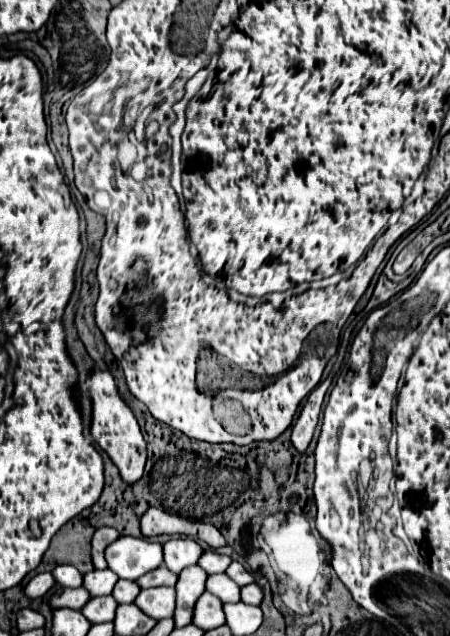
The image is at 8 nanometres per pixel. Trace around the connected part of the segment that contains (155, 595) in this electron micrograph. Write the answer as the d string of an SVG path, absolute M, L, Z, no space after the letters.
M175 587L143 589L135 599L135 605L153 619L167 619L175 613Z

